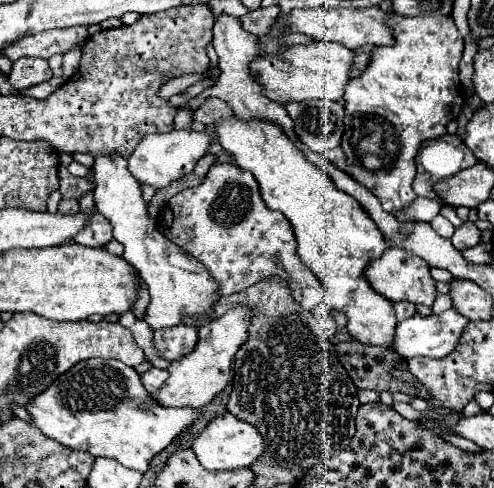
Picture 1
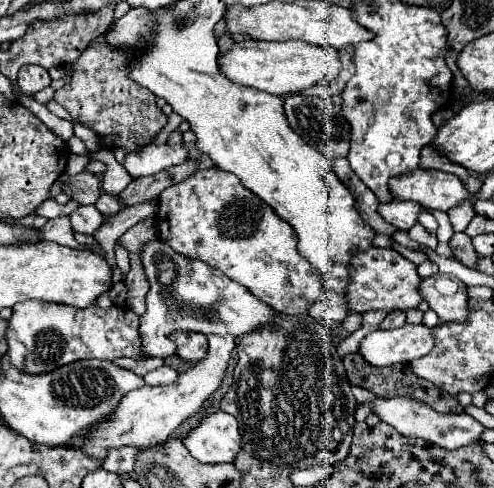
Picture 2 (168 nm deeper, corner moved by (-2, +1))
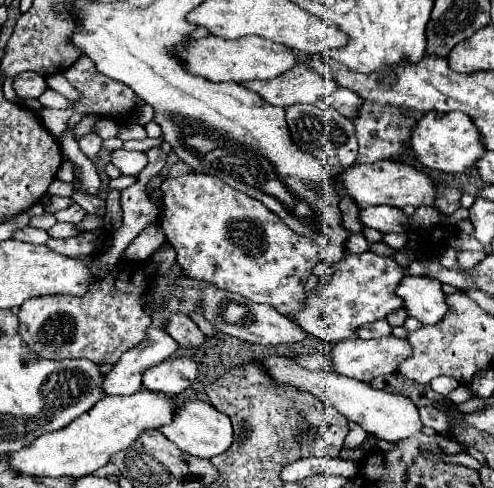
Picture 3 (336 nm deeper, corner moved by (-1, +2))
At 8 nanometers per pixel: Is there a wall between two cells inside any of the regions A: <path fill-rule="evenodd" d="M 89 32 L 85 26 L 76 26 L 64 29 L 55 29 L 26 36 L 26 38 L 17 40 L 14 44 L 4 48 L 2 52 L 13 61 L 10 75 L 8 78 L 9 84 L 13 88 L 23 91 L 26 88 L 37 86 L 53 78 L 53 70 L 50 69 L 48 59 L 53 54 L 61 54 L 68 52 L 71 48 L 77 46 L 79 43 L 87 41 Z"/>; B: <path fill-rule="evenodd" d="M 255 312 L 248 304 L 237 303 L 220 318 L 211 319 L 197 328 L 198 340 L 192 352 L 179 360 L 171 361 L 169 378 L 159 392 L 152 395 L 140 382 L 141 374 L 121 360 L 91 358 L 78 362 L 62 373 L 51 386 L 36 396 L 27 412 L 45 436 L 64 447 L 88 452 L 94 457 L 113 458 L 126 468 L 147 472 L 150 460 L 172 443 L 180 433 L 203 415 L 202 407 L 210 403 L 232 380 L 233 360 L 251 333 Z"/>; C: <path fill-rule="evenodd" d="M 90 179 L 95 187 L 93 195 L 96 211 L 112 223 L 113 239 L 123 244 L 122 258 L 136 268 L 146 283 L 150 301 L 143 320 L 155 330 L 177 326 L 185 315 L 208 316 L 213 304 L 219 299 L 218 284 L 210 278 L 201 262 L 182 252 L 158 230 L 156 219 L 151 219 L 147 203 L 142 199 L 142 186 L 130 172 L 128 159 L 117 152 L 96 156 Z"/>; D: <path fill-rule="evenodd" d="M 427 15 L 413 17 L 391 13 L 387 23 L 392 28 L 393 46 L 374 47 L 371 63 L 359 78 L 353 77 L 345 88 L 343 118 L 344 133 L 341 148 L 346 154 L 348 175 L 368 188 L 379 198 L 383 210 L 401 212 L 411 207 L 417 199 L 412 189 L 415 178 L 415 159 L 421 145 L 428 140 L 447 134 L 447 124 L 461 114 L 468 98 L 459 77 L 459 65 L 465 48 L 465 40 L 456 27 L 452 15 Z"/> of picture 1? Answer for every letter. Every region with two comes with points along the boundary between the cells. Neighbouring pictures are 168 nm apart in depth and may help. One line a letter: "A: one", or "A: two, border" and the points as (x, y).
A: two, border (47, 59), (37, 56), (23, 56), (13, 61)
B: two, border (152, 395), (164, 405), (190, 406), (201, 409)
C: one
D: one

